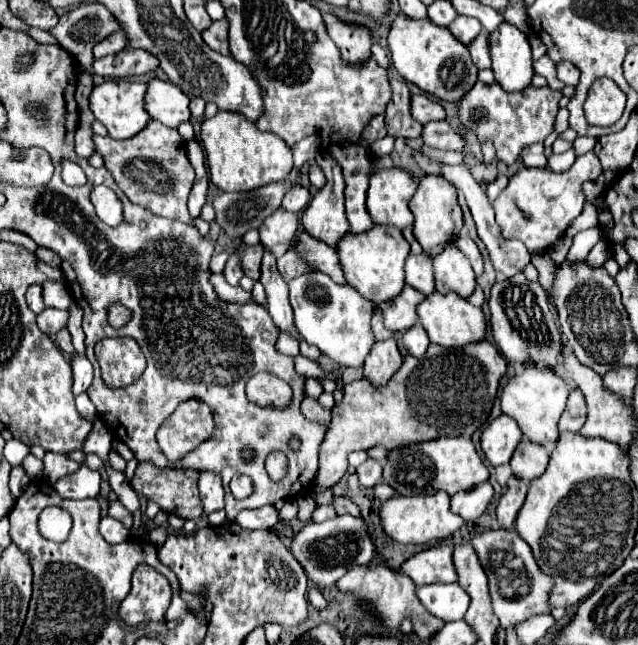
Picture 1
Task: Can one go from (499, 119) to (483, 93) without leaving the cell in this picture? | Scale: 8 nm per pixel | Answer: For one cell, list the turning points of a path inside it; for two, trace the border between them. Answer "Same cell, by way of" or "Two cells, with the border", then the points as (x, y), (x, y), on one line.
Same cell, by way of (492, 106)

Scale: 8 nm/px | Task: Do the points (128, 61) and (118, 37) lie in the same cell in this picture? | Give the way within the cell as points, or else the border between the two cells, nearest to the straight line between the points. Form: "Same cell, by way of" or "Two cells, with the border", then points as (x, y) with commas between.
Two cells, with the border (95, 59), (101, 59), (105, 56), (117, 54), (118, 52), (121, 52), (125, 49)

